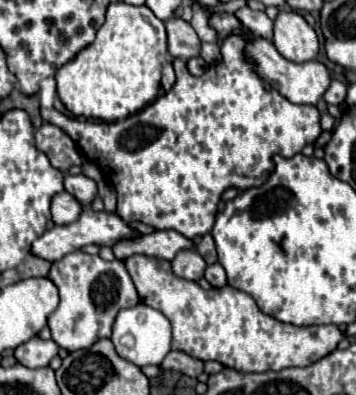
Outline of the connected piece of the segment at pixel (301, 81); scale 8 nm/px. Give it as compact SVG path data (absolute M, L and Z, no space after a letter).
M256 38L256 42L250 42L246 50L248 50L248 58L252 58L252 62L256 62L256 70L260 74L260 78L264 78L264 82L276 86L276 90L280 90L280 94L284 94L294 104L312 104L312 106L316 106L318 100L324 96L324 92L330 86L328 68L324 64L316 62L316 60L304 62L304 64L290 62L284 56L280 56L280 52L274 48L272 42L268 42L264 38Z

